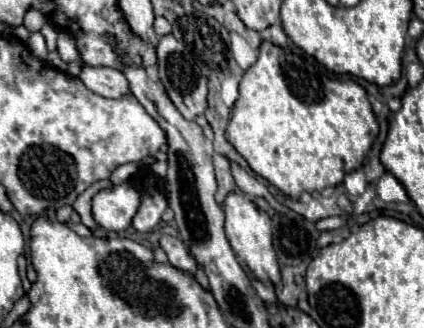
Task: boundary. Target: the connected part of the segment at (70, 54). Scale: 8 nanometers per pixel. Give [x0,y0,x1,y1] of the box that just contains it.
[57,32,79,64]

